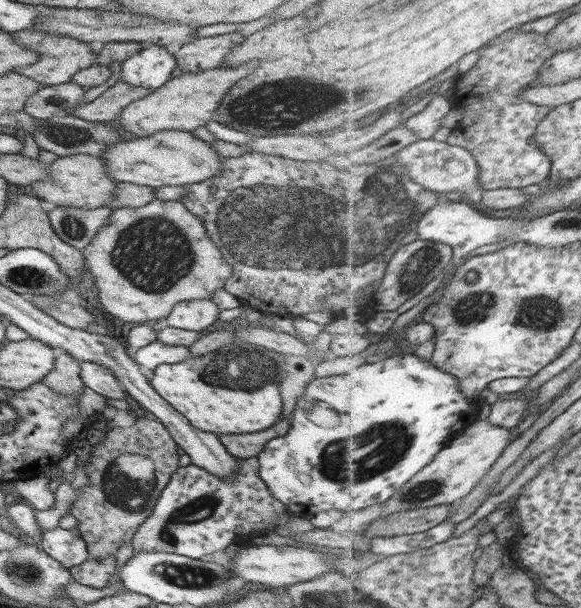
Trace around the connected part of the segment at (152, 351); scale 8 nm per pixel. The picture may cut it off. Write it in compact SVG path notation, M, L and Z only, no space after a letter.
M158 341L148 343L133 354L133 361L148 370L154 370L161 364L174 364L187 360L189 352L186 345L162 345Z

